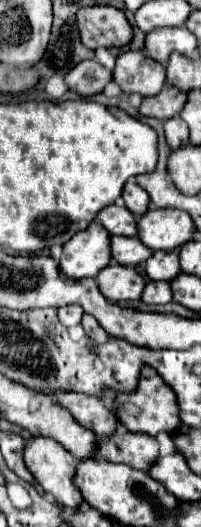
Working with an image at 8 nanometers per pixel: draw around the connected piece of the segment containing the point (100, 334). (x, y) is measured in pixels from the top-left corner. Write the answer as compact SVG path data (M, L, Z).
M85 315L83 317L83 329L85 329L85 333L89 335L89 339L93 339L95 343L107 343L109 341L109 335L107 335L107 331L95 321L95 317L91 317L91 315Z

